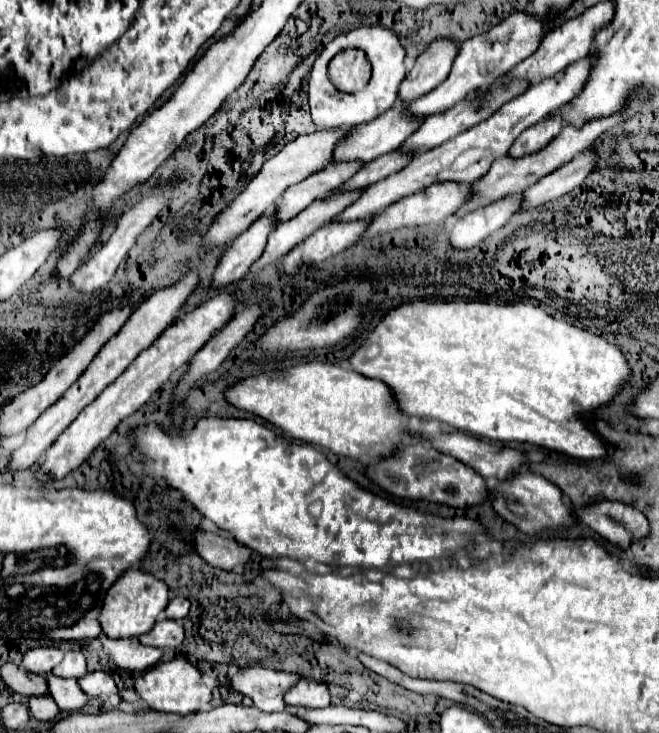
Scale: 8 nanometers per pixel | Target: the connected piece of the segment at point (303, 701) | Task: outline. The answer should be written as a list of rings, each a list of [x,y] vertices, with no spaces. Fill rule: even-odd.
[[[304,678],[284,694],[284,702],[298,708],[326,708],[330,706],[330,694],[326,684]]]

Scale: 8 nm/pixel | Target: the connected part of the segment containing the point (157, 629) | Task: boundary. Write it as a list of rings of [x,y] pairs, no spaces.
[[[160,618],[150,632],[140,636],[140,644],[154,648],[180,648],[184,642],[184,628],[176,620]]]

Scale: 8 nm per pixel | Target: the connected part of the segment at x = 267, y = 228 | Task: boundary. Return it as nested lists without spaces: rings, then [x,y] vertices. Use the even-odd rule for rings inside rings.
[[[260,216],[246,232],[242,232],[234,244],[224,248],[220,262],[210,278],[210,288],[220,290],[236,280],[240,280],[248,268],[260,258],[268,234],[276,228],[274,216]]]

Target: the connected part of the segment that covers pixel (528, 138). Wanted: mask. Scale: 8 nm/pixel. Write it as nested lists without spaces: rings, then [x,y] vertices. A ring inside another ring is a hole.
[[[558,114],[544,118],[540,124],[522,132],[522,136],[512,144],[508,156],[510,158],[524,158],[524,156],[540,152],[560,134],[560,128],[562,128],[562,120]]]

